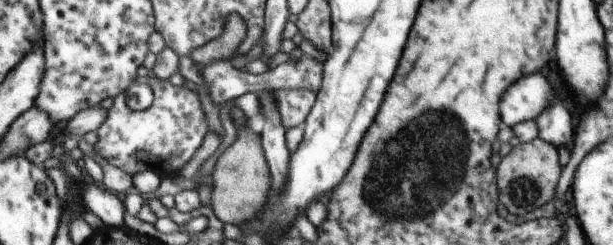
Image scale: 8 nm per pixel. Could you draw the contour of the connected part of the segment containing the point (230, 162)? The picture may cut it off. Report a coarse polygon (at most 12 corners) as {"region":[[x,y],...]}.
{"region":[[249,127],[215,162],[210,206],[241,226],[262,211],[272,176]]}

